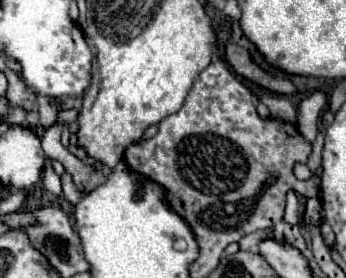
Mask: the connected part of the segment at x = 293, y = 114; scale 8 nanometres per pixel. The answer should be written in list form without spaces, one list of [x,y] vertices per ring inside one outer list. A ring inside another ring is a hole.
[[[264,95],[264,97],[260,97],[260,101],[268,105],[270,115],[274,119],[288,121],[288,123],[294,123],[294,125],[298,123],[298,111],[288,97],[284,97],[284,95],[278,95],[278,97],[276,95]]]

